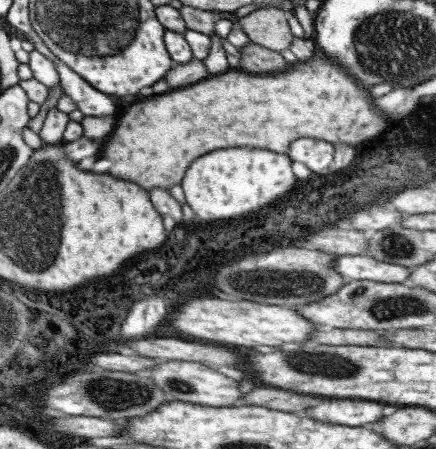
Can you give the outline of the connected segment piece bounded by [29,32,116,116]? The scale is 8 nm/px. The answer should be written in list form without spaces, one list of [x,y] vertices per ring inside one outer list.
[[[35,32],[29,37],[34,44],[34,48],[40,54],[44,54],[54,61],[60,80],[59,84],[62,86],[64,94],[76,103],[77,109],[82,114],[85,116],[108,116],[108,114],[112,114],[112,110],[116,110],[116,108],[112,108],[112,100],[110,100],[108,94],[98,92],[96,88],[84,81],[84,78],[81,78],[69,66],[58,60]]]

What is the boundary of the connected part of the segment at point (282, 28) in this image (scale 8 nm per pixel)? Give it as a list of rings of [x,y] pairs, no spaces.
[[[261,7],[238,20],[237,24],[254,43],[281,53],[290,50],[294,35],[288,26],[288,13],[277,7]]]

